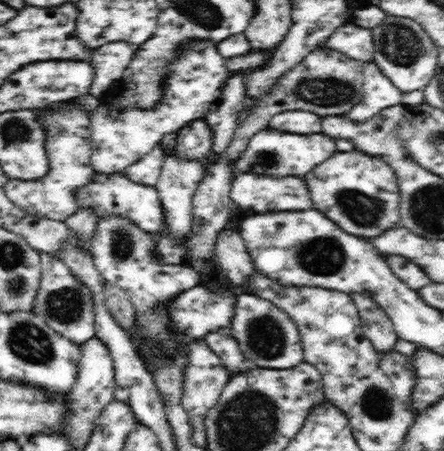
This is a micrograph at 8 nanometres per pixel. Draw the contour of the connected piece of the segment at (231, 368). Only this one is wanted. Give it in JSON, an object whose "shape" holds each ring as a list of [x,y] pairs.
{"shape":[[[230,326],[209,332],[205,335],[204,341],[221,358],[225,368],[231,375],[245,372],[245,370],[251,368],[241,352],[238,340],[232,335]]]}

